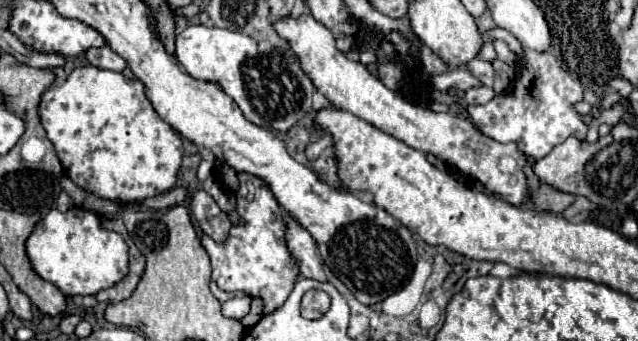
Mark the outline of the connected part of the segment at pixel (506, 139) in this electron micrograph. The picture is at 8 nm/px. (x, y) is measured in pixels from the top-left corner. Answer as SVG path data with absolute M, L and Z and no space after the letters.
M523 47L523 55L517 59L521 59L521 69L513 89L505 95L495 95L485 105L469 105L467 115L471 123L499 143L515 143L523 155L533 159L541 159L569 137L583 141L589 123L575 111L575 105L583 101L581 83L575 81L549 51L539 53Z

